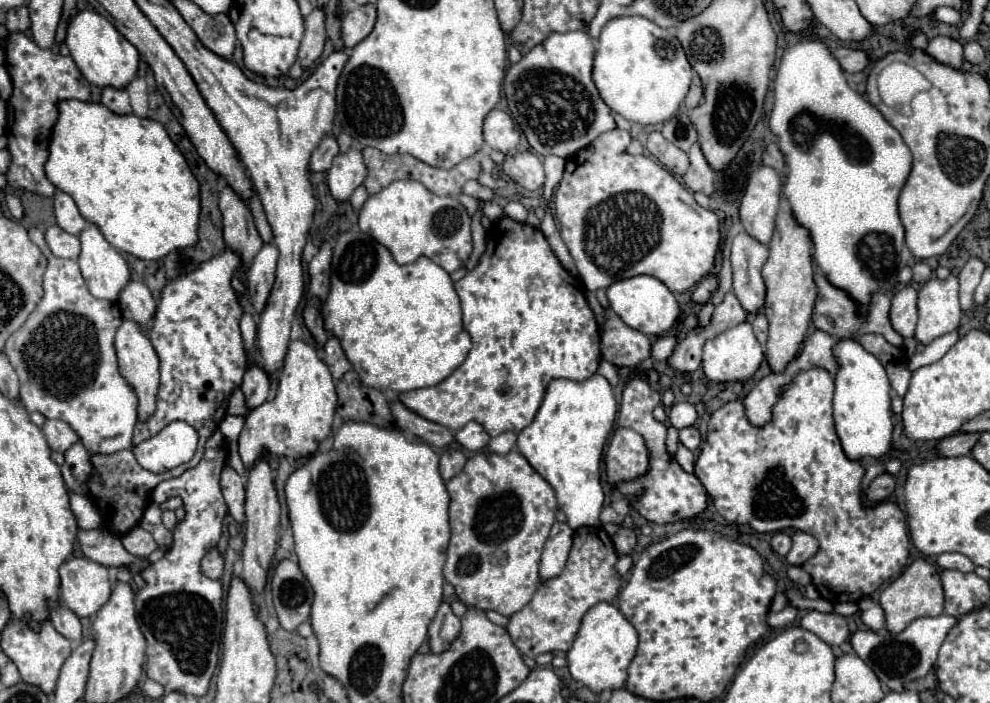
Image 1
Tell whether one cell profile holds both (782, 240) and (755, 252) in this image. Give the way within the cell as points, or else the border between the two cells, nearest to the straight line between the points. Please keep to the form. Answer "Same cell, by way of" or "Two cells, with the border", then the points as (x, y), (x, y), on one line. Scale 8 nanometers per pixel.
Two cells, with the border (763, 311), (767, 287), (762, 275), (762, 269), (770, 254), (768, 245)

